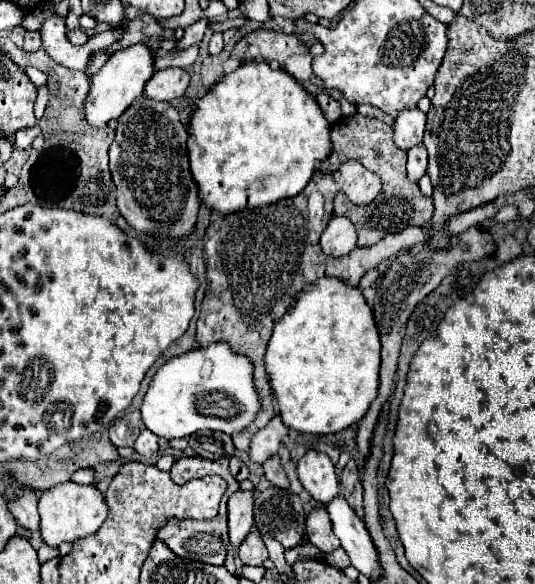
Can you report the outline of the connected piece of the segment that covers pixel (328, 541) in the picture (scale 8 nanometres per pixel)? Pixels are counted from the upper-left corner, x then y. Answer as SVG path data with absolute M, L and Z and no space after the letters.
M316 507L306 517L306 535L312 545L316 545L322 553L330 553L340 547L338 537L332 531L332 523L328 511L324 507Z

